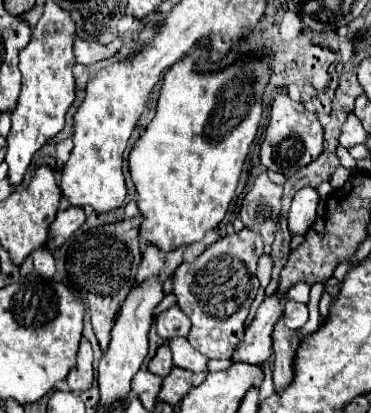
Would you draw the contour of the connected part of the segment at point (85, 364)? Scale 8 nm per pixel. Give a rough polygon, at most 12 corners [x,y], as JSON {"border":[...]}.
{"border":[[84,338],[66,384],[86,392],[94,378],[92,348]]}

